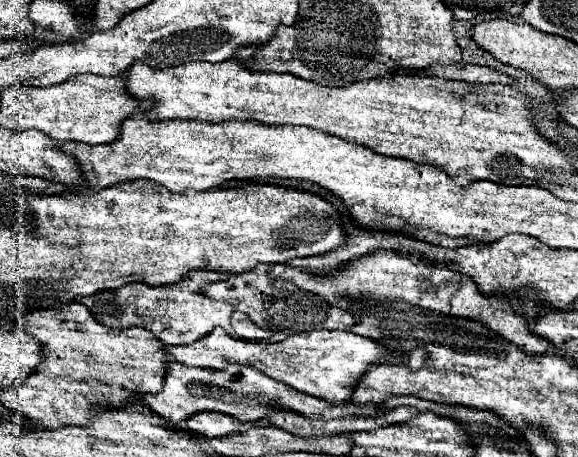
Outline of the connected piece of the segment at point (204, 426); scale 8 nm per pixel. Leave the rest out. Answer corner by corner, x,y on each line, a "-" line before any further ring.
198,412
178,424
180,430
202,432
204,436
228,436
230,432
246,432
252,426
256,426
256,422
240,422
222,412

